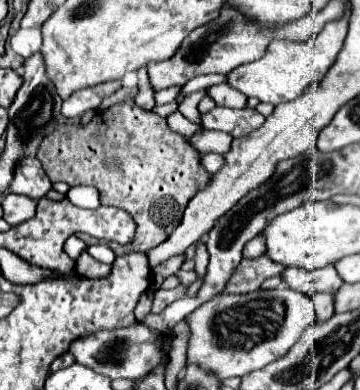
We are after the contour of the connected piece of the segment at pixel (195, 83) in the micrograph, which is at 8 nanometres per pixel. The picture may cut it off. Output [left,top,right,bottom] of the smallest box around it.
[178,74,226,102]

